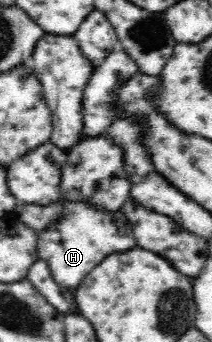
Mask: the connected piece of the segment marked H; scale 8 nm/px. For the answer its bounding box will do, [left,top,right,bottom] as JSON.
[38,201,137,288]

